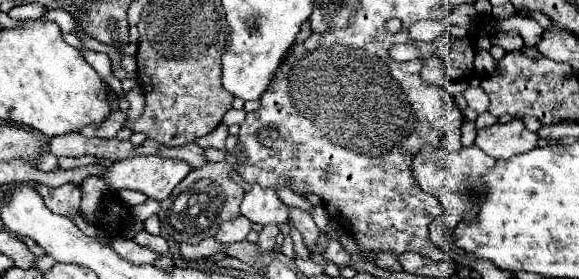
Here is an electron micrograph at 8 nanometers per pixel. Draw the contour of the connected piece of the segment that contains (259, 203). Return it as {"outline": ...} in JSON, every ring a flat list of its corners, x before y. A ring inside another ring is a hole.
{"outline":[[253,184,249,192,245,192,241,202,241,214,257,224,283,224,289,218,287,206,279,200,273,188,263,188]]}

